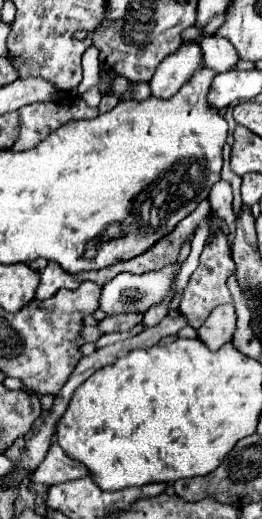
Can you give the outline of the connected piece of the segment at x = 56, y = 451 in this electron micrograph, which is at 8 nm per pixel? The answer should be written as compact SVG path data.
M54 444L50 446L44 462L36 468L32 482L52 486L52 484L62 484L68 480L84 478L84 476L90 476L88 468L82 462L70 458L58 444Z

